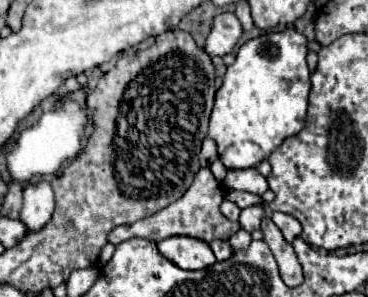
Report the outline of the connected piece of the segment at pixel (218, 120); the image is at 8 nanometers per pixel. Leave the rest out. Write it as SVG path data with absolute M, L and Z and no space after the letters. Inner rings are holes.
M291 28L283 32L261 34L245 42L237 58L231 66L227 66L227 74L223 78L221 88L215 96L215 106L209 120L209 138L217 144L219 160L227 170L245 170L255 168L261 160L269 158L269 154L289 136L301 132L307 114L307 96L309 96L309 68L305 62L307 56L307 38Z

